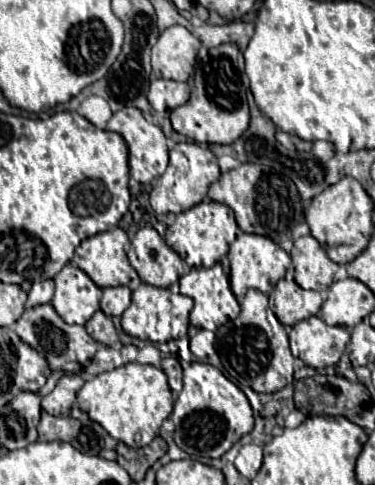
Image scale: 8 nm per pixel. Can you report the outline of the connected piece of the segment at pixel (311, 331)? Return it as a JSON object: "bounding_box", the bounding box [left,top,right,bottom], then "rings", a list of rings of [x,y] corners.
{"bounding_box":[288,316,350,370],"rings":[[[318,316],[298,322],[288,336],[293,356],[316,370],[336,364],[350,342],[350,332],[344,326],[328,326]]]}

